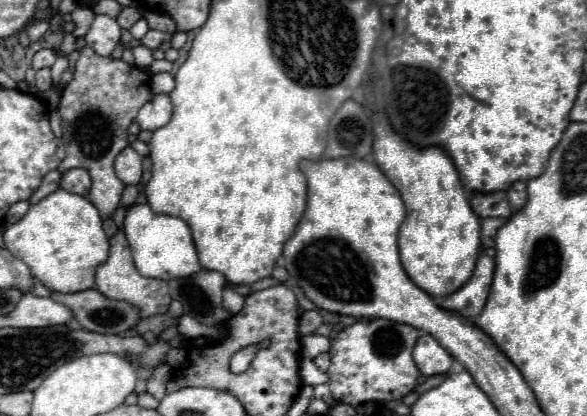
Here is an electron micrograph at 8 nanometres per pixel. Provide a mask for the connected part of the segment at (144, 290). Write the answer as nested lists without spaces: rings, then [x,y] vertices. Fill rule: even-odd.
[[[118,231],[110,239],[110,257],[106,263],[98,265],[98,269],[96,269],[96,289],[102,295],[108,295],[108,299],[120,299],[120,301],[132,303],[132,307],[140,307],[140,319],[164,315],[172,301],[170,293],[168,293],[168,283],[164,279],[148,279],[136,271],[136,267],[132,263],[132,253],[130,253],[128,241],[122,231]]]

